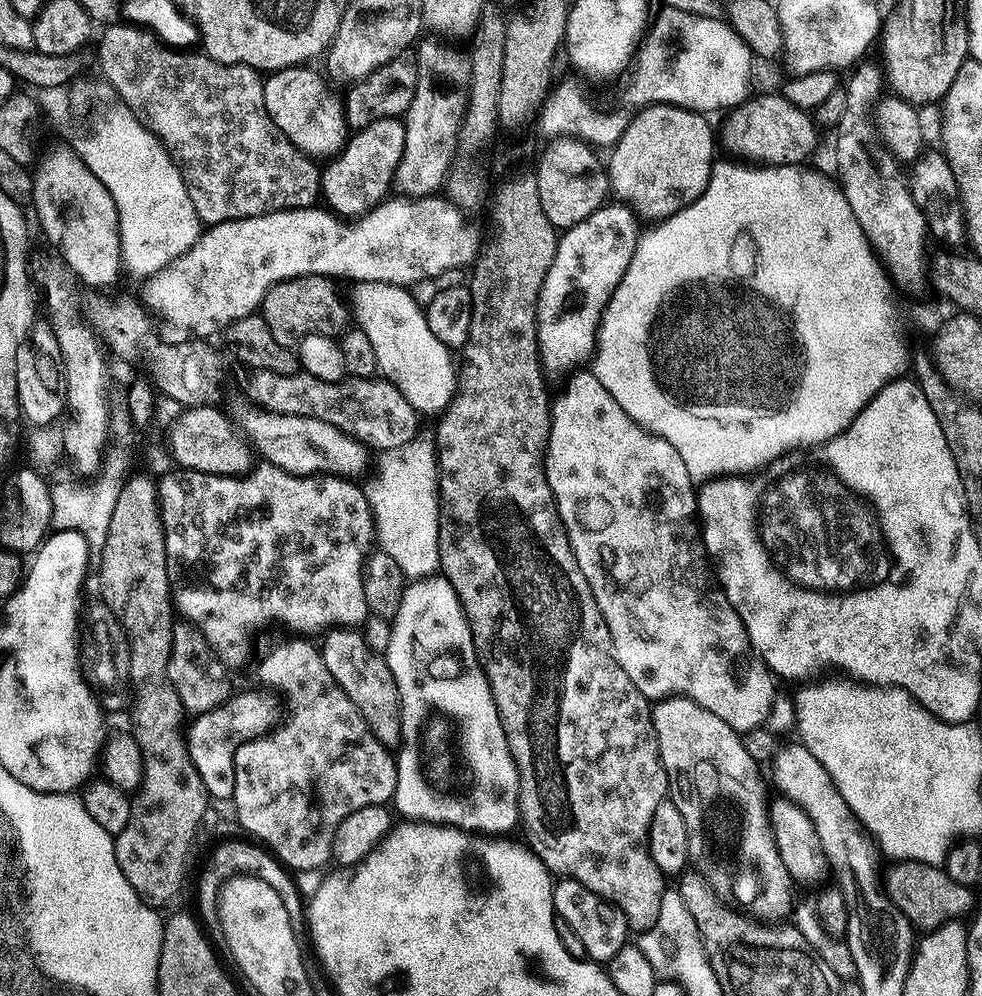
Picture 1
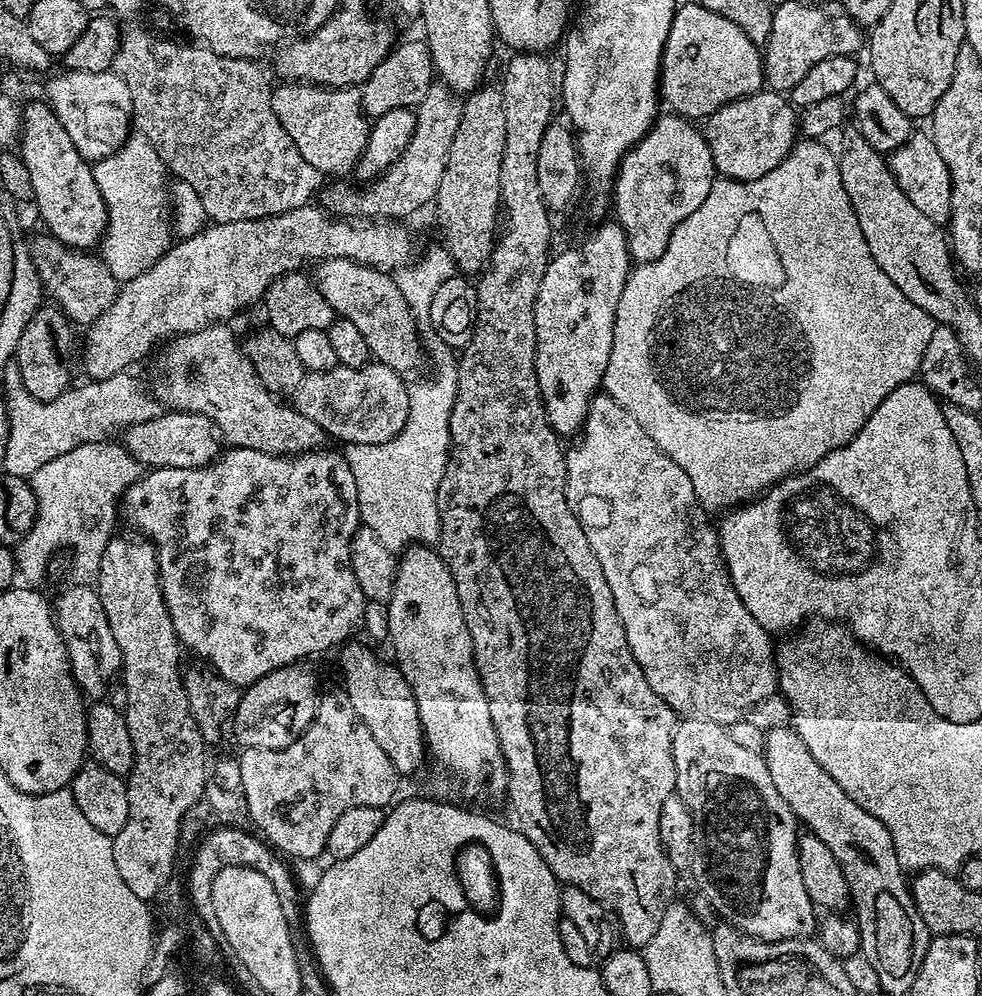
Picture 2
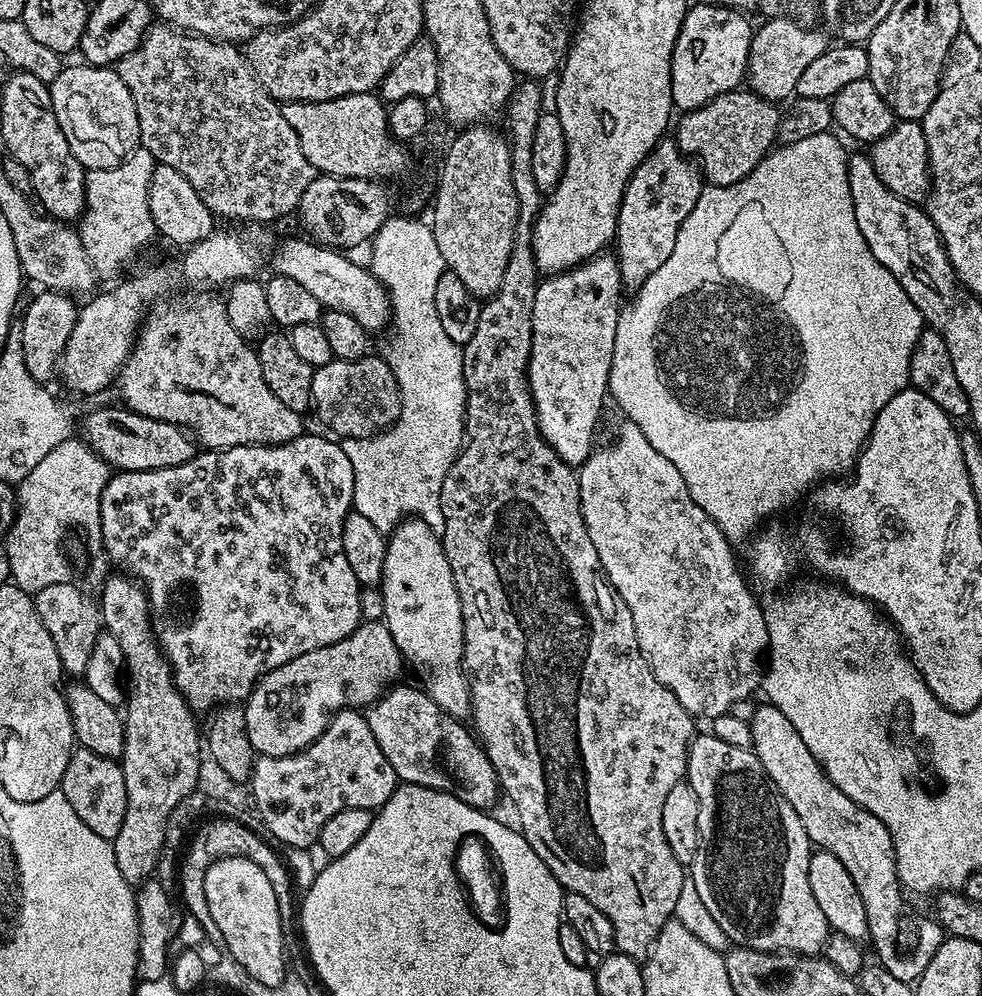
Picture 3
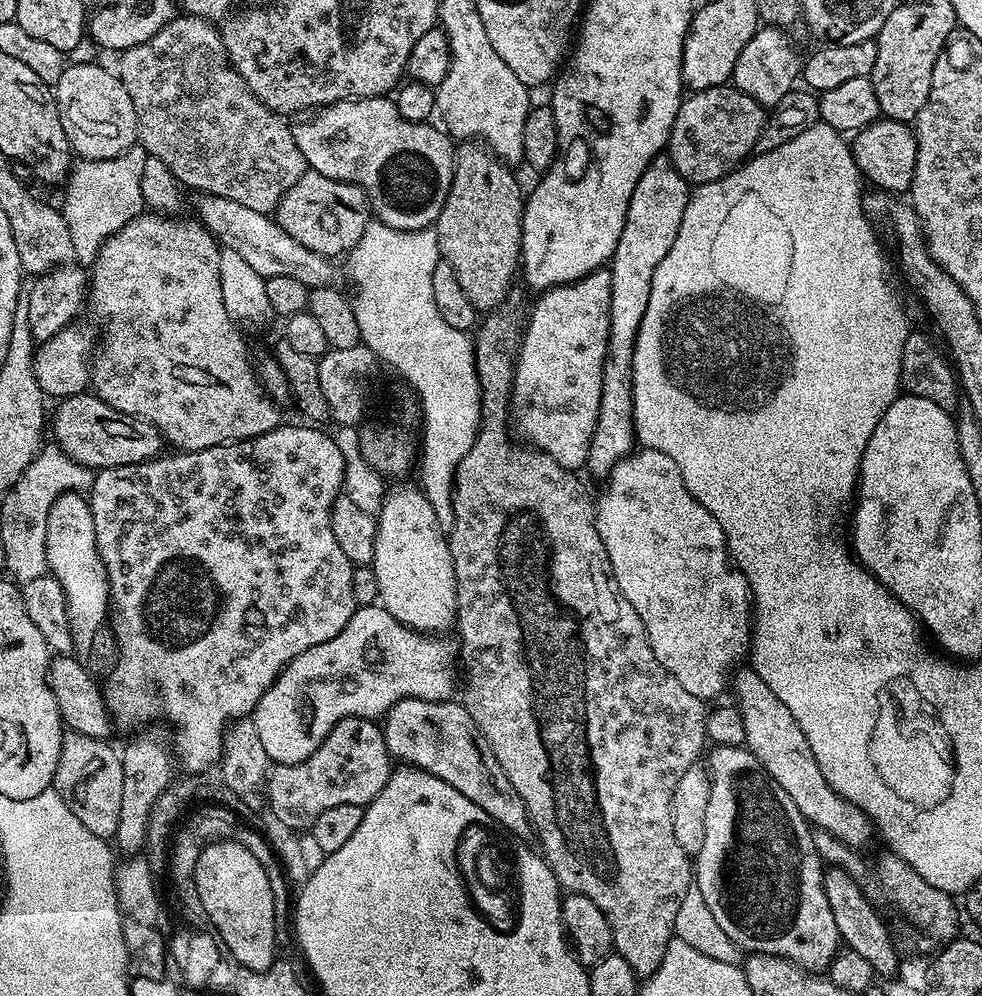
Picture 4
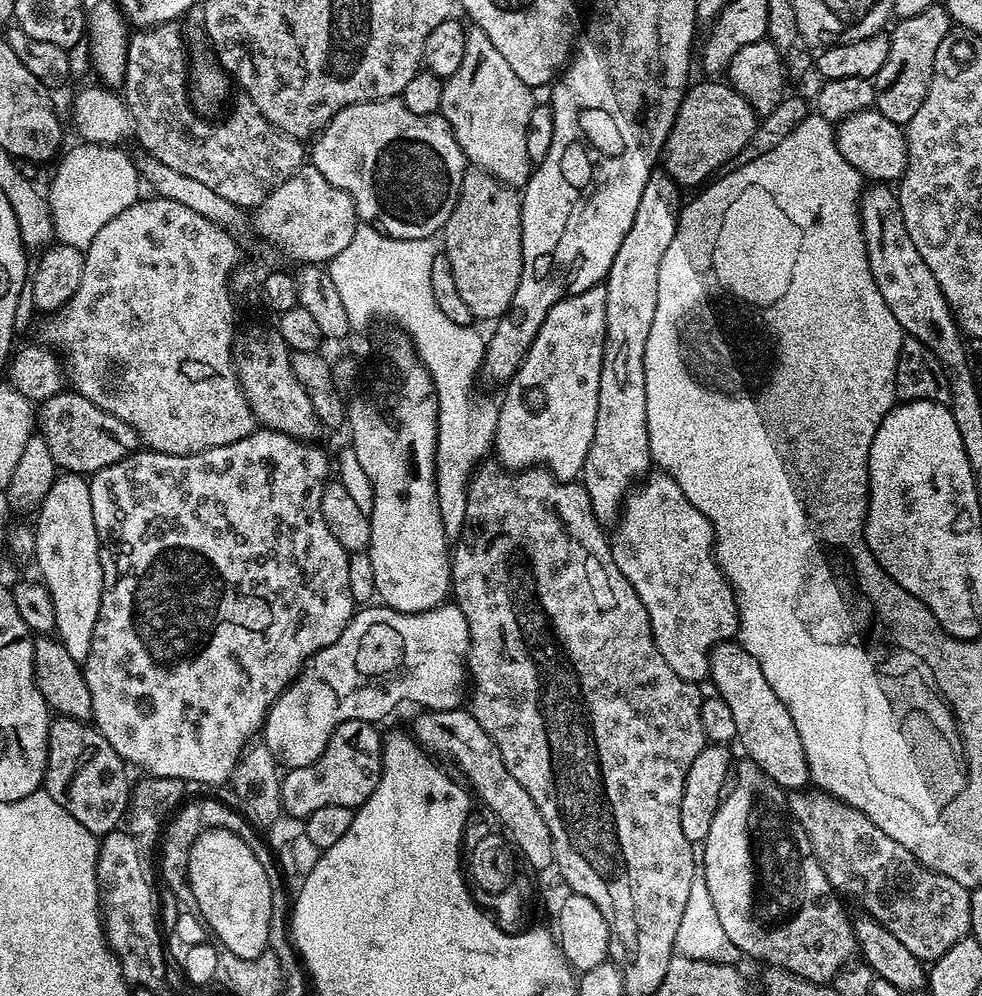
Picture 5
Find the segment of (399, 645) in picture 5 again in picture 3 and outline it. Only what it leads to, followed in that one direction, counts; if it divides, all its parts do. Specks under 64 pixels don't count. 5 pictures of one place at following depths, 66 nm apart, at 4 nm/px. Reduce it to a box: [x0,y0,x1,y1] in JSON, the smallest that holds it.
[242,620,402,756]

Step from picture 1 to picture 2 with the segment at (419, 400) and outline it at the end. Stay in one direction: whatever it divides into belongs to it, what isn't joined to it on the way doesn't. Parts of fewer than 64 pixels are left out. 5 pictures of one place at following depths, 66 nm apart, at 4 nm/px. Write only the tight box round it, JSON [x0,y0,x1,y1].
[314,258,422,374]

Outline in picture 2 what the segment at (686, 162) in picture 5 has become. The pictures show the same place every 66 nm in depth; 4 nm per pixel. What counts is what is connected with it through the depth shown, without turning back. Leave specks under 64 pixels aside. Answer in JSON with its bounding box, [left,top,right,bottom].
[702,90,798,180]

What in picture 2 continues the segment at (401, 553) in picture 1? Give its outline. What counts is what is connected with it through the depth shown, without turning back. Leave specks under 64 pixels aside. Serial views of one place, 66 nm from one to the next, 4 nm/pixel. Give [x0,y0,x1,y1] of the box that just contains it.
[342,338,457,554]

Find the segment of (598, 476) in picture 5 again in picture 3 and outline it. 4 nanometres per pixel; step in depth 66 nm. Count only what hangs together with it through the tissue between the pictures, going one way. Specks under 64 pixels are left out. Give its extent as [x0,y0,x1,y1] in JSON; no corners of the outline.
[614,139,702,289]

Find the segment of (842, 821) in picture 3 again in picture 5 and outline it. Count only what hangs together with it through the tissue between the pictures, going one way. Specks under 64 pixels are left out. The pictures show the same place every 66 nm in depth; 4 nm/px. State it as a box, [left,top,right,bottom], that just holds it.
[708,642,810,789]

